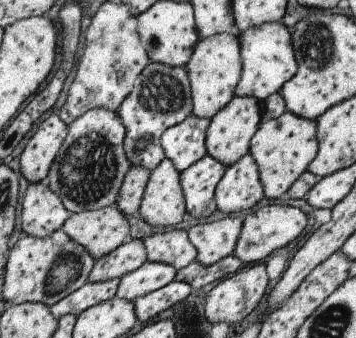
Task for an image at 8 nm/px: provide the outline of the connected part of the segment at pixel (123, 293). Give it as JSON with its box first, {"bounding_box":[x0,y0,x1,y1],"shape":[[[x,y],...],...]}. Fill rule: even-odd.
{"bounding_box":[117,262,177,301],"shape":[[[146,262],[137,270],[121,277],[117,296],[128,301],[152,293],[175,280],[177,269],[162,262]]]}

